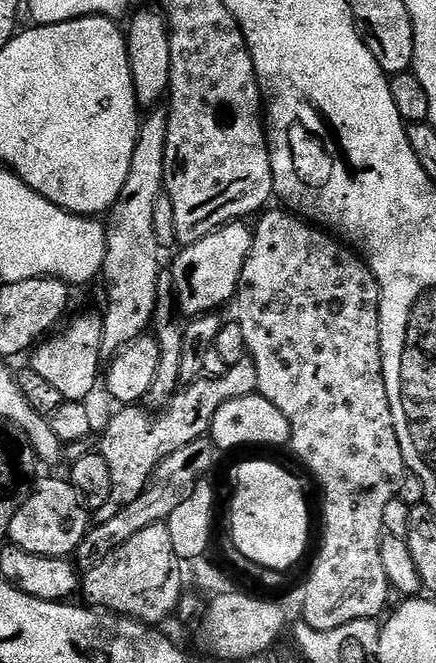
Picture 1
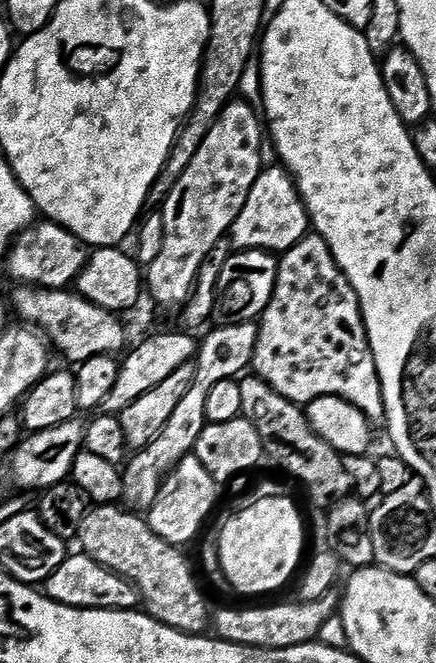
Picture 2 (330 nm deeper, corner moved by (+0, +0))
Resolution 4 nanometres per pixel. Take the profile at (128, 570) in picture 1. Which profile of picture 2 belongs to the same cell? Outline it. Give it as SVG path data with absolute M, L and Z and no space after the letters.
M255 323L222 324L211 330L213 332L205 340L199 341L194 361L196 366L194 382L190 382L190 390L186 390L182 402L178 402L170 418L166 418L166 426L158 430L158 438L154 438L154 442L150 442L145 448L139 449L123 465L124 495L122 500L129 509L137 513L147 513L148 509L154 506L165 476L169 476L174 471L183 456L191 456L195 453L198 438L202 438L202 430L208 425L206 401L210 390L214 390L214 386L218 386L218 382L223 380L236 380L252 367L254 346L258 340L258 327Z

